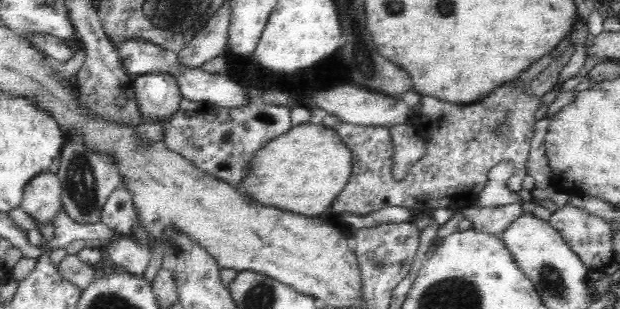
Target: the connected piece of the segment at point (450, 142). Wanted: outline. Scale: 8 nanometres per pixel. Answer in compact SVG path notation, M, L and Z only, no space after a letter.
M513 80L513 82L509 82L507 84L503 84L497 88L496 91L491 92L487 98L483 100L479 100L479 102L475 104L467 104L455 106L454 104L449 104L443 102L441 100L437 100L432 96L422 96L421 95L421 103L423 106L421 108L413 108L411 112L413 112L414 116L412 118L411 124L415 124L416 128L420 131L420 134L423 135L423 140L427 143L427 154L418 160L416 163L413 163L409 170L408 174L405 175L402 179L395 179L392 174L393 168L393 144L391 140L391 136L389 134L389 127L387 126L361 126L358 124L349 124L344 123L343 121L339 121L333 129L340 136L340 139L347 145L347 148L352 152L353 156L353 166L352 172L350 174L349 180L347 184L343 187L343 190L339 196L337 196L337 200L343 204L345 204L345 212L349 212L349 214L355 214L358 216L365 216L372 211L380 210L381 208L385 208L387 206L402 206L406 207L409 210L416 210L418 213L430 212L431 210L435 210L436 208L449 207L449 210L455 211L464 211L466 207L470 207L473 204L476 204L478 201L478 195L483 190L484 184L486 183L487 173L499 163L510 162L513 165L514 173L510 176L510 179L507 182L507 187L511 189L512 192L519 193L522 190L522 182L526 177L525 163L528 159L528 154L530 153L530 142L534 133L534 124L537 122L535 119L535 112L537 112L538 108L541 106L541 97L539 96L529 96L526 90L528 89L529 83L526 84L525 87L519 89L517 85L515 85L517 80Z

